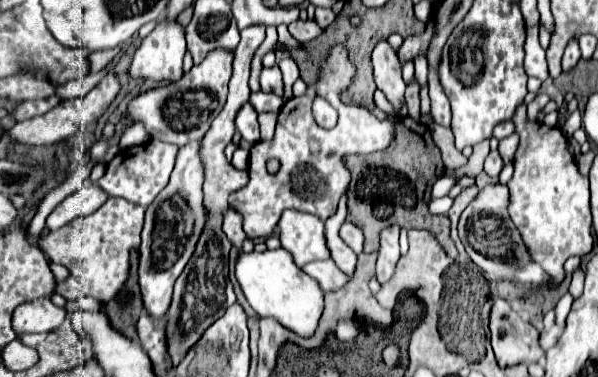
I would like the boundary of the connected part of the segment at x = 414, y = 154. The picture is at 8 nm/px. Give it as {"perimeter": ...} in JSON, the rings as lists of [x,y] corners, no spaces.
{"perimeter":[[[401,118],[397,122],[397,136],[391,142],[391,146],[383,152],[375,152],[369,156],[349,156],[347,164],[351,168],[353,180],[349,184],[349,212],[347,220],[357,224],[363,234],[365,234],[365,252],[377,252],[379,250],[379,234],[387,226],[401,226],[405,230],[409,228],[429,228],[433,234],[439,236],[441,244],[447,248],[449,254],[455,256],[455,242],[449,236],[449,218],[443,214],[431,214],[429,212],[429,202],[431,202],[431,186],[433,182],[445,174],[445,166],[441,160],[439,148],[431,140],[431,132],[425,124],[415,122],[411,118]]]}

